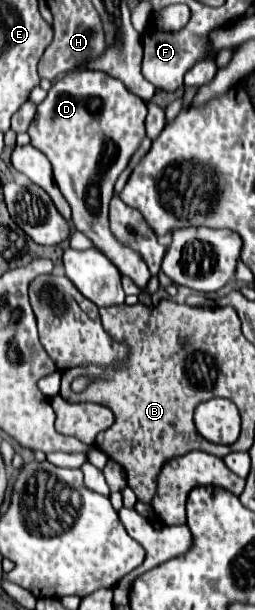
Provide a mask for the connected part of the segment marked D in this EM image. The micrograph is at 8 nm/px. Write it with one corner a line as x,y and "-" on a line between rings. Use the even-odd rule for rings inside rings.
74,69
54,81
46,99
38,105
29,125
31,145
42,151
54,169
54,179
72,207
72,221
118,269
128,275
142,291
150,281
146,263
132,249
116,241
108,229
108,203
114,195
114,183
126,169
130,157
146,137
146,103
132,95
124,83
104,71

